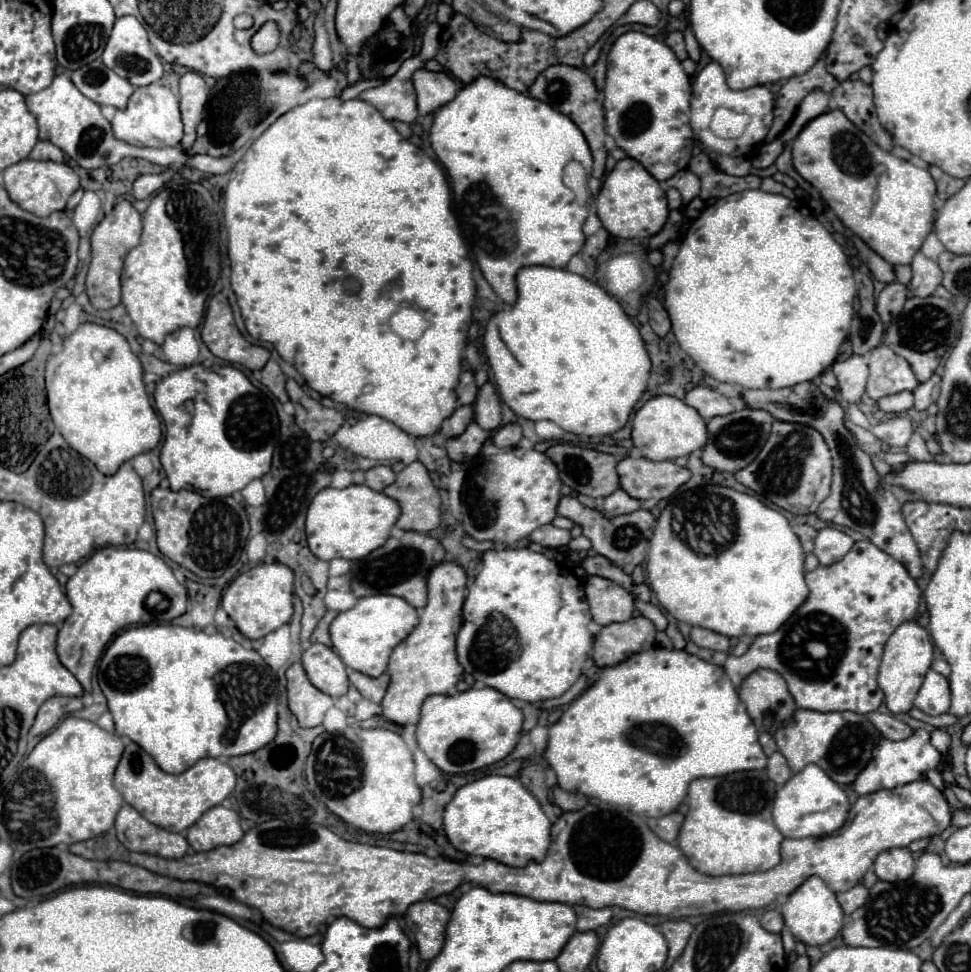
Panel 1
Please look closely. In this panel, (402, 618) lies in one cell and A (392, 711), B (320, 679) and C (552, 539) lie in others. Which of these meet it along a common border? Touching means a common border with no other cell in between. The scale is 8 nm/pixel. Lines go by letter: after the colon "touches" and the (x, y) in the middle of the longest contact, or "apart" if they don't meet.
A: touches (403, 640)
B: touches (339, 656)
C: apart

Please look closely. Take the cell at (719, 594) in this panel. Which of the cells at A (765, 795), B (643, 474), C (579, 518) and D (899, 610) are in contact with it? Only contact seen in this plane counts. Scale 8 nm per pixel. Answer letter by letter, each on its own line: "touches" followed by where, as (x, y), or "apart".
A: apart
B: touches (674, 493)
C: touches (649, 541)
D: touches (793, 612)

